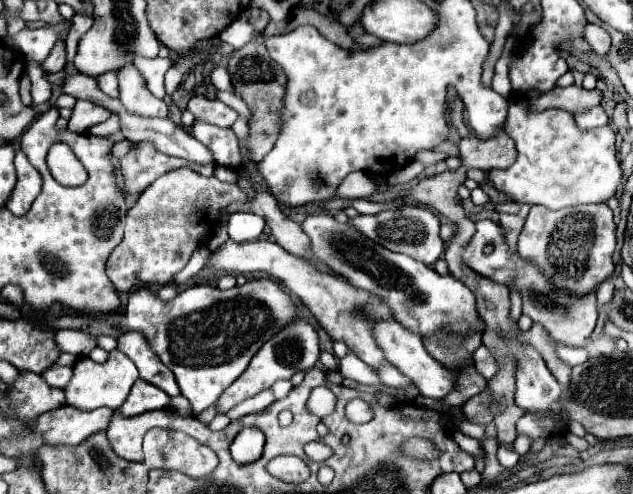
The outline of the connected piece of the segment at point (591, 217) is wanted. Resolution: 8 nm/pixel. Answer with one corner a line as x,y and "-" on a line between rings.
585,204
563,210
549,210
545,206
531,206
525,226
519,234
519,254
525,260
533,260
549,280
583,296
599,286
605,278
613,274
613,250
615,250
615,224
613,210
601,204

